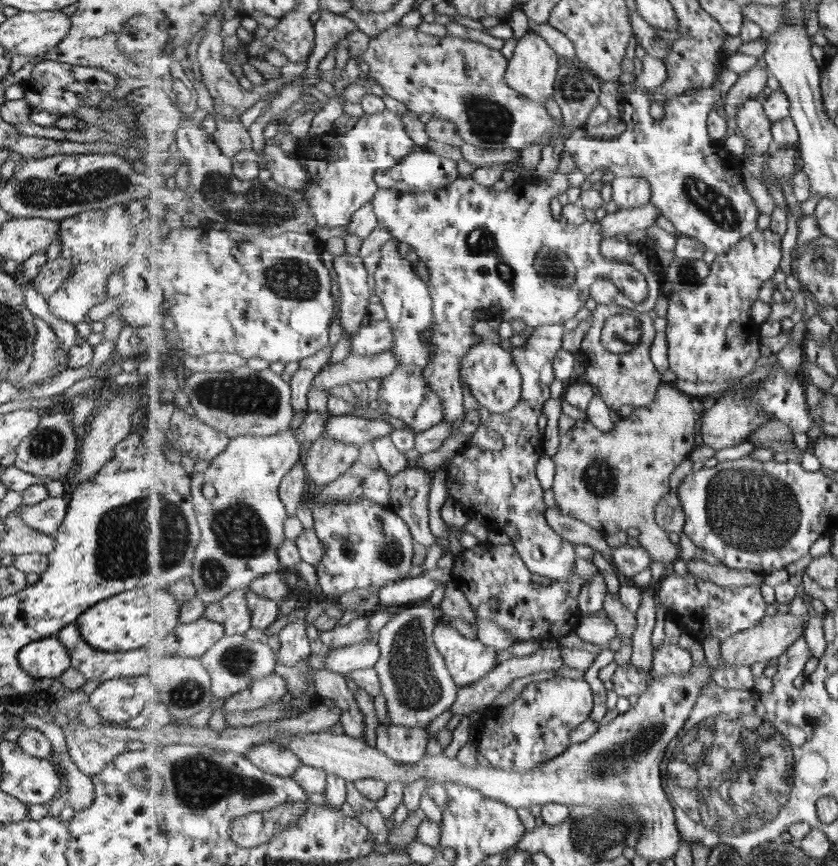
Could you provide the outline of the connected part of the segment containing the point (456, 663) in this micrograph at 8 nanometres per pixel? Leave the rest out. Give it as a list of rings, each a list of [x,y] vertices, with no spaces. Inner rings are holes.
[[[442,616],[434,638],[459,688],[480,681],[499,666],[495,649],[485,646],[477,638],[465,638]]]

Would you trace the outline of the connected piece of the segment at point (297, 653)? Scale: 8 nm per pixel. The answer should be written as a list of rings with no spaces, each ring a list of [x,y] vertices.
[[[295,619],[279,629],[280,648],[277,662],[287,666],[300,666],[301,660],[311,652],[305,619]]]

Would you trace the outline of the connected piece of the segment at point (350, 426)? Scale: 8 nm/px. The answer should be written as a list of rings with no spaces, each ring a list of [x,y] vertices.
[[[329,416],[325,421],[325,433],[337,440],[346,443],[361,445],[363,442],[370,443],[384,436],[392,436],[393,424],[385,420],[367,420],[355,416]]]

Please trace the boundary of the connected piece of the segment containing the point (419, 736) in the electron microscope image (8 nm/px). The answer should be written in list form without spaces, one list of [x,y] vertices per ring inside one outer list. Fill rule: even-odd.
[[[379,724],[376,738],[376,748],[397,763],[417,764],[427,752],[425,728]]]

